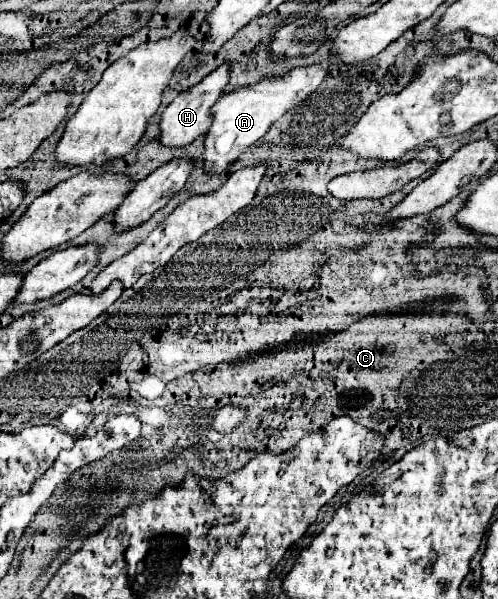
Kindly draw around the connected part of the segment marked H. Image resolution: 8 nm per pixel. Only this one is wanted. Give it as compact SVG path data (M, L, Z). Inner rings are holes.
M221 66L215 72L211 72L203 82L199 82L197 86L181 92L161 114L159 120L159 144L167 146L167 148L181 148L181 146L189 146L193 140L197 140L199 136L205 136L205 132L209 130L209 112L211 106L219 100L225 84L229 82L229 66Z

